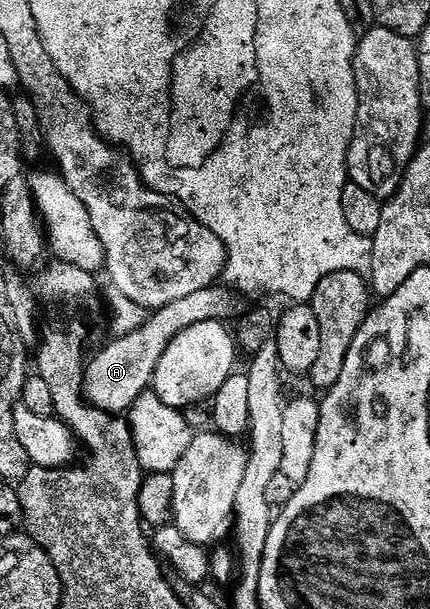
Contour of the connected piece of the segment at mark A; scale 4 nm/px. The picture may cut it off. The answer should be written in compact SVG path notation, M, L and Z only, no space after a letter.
M227 285L197 289L197 293L189 293L189 297L181 301L173 301L152 310L147 323L141 325L136 332L112 338L112 343L105 344L92 359L90 356L86 364L83 394L86 395L88 403L97 409L108 411L111 415L122 416L130 412L131 406L152 386L161 353L169 349L169 341L173 341L177 333L189 329L189 325L197 325L201 321L230 320L236 314L234 293L236 294Z

